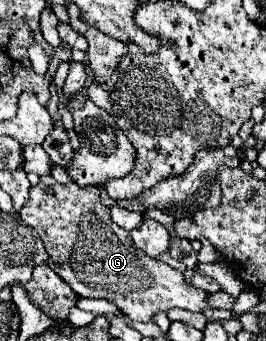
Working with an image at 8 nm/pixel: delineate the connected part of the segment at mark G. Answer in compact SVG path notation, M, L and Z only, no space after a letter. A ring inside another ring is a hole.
M42 176L40 182L32 186L30 198L18 214L22 222L32 226L44 242L44 248L50 254L46 264L82 298L104 298L114 302L130 320L136 322L150 322L158 312L166 312L170 308L184 308L190 312L206 312L212 308L208 304L208 290L192 286L192 282L184 280L182 272L170 268L158 258L152 260L152 256L144 256L144 252L132 244L130 232L114 224L110 208L100 202L100 188L96 184L80 188L74 182L58 184L52 176Z

